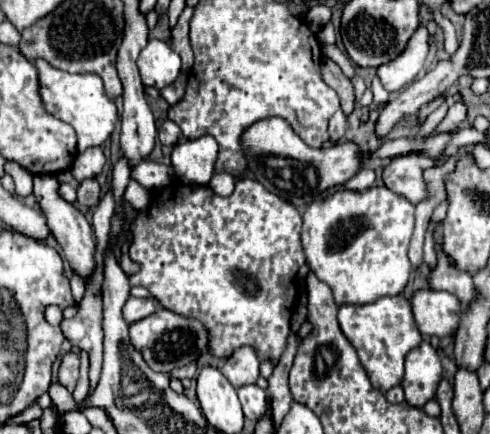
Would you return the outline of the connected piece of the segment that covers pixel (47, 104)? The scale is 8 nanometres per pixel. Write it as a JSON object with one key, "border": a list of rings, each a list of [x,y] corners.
{"border":[[[36,60],[34,66],[38,68],[38,82],[40,82],[40,98],[48,114],[54,118],[68,122],[78,136],[78,152],[84,152],[90,146],[100,146],[114,130],[118,120],[116,104],[104,94],[102,80],[96,74],[68,74],[64,70],[52,68],[46,60]]]}

